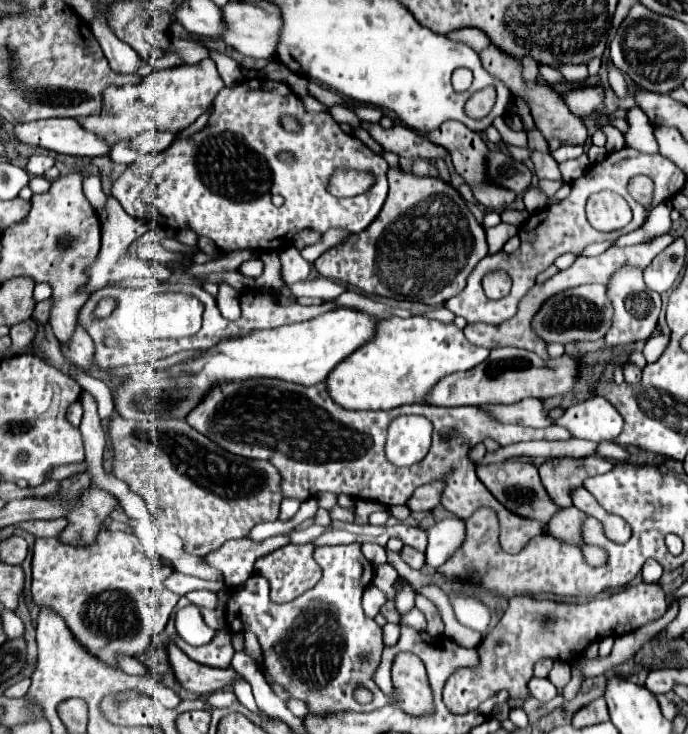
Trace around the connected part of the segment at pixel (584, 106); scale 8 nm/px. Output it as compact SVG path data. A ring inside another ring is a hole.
M585 87L585 89L577 89L577 91L571 91L567 97L565 97L565 103L569 105L569 109L583 117L587 113L595 113L599 111L599 103L603 101L603 91L599 87Z

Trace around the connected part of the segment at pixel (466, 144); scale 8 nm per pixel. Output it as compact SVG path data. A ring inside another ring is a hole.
M445 121L439 129L431 131L427 137L429 137L429 141L433 141L435 145L441 145L441 147L445 147L445 149L451 153L455 169L461 173L461 177L465 179L465 183L471 187L473 197L475 197L481 205L491 207L493 211L501 211L499 207L505 209L507 205L511 205L511 203L515 201L515 193L513 193L513 191L507 191L505 187L495 187L493 183L489 183L489 179L487 179L487 167L485 167L485 159L487 159L487 149L489 149L489 147L487 147L487 143L483 141L483 137L481 137L479 133L467 129L467 127L465 127L463 123L459 123L459 121Z

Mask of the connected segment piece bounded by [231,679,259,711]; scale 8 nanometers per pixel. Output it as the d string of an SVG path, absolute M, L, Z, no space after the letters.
M235 679L235 683L231 683L231 689L233 693L237 695L237 699L251 711L259 711L257 705L255 705L255 699L253 699L253 693L251 693L251 685L245 681L245 679Z

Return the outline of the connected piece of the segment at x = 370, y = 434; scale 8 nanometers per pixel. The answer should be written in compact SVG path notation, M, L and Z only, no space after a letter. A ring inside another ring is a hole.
M249 379L249 381L239 381L239 383L225 383L223 387L219 385L219 387L215 387L215 389L211 389L209 393L207 393L207 397L203 399L203 403L199 403L189 415L187 415L187 419L185 419L191 427L195 427L199 433L203 433L203 435L207 435L207 439L213 439L215 443L219 443L219 447L223 447L225 451L231 451L233 455L239 455L239 457L247 457L247 459L265 459L265 461L269 461L271 465L275 465L277 467L277 471L279 471L279 475L281 475L281 493L283 493L283 497L291 497L291 499L299 499L299 501L305 501L307 499L307 495L309 497L315 497L317 493L323 493L323 491L331 491L331 493L347 493L347 495L351 495L351 497L355 497L355 499L369 499L369 501L379 501L379 503L385 503L385 505L403 505L409 497L411 497L411 493L419 487L419 485L425 485L427 481L433 481L433 479L441 479L441 477L447 477L447 489L443 491L443 499L441 499L441 505L447 509L447 511L451 511L453 515L457 515L457 517L461 517L461 519L469 519L471 515L473 515L473 511L475 509L479 509L479 507L483 507L483 505L487 505L487 507L493 507L495 511L497 511L497 515L499 515L499 523L501 523L501 547L507 551L507 553L519 553L535 535L539 535L539 533L543 533L543 527L539 527L539 523L535 523L533 519L519 519L519 515L515 515L515 513L511 513L511 511L507 511L493 495L489 492L489 490L484 486L481 481L479 481L476 475L476 466L474 463L469 461L469 457L467 457L467 453L469 453L469 449L475 445L475 443L479 443L479 441L483 441L485 437L491 437L491 439L495 439L499 445L511 445L511 443L519 443L519 441L535 441L535 439L549 439L549 441L553 441L553 439L569 439L569 433L563 429L563 427L555 427L555 425L551 425L551 427L547 427L547 429L533 429L533 427L521 427L521 425L503 425L503 423L499 423L499 421L495 421L491 415L487 415L485 411L481 411L481 409L477 409L477 407L435 407L435 405L421 405L421 403L415 403L415 405L403 405L403 407L397 407L397 409L391 409L391 411L347 411L347 409L343 409L343 407L337 407L331 399L329 399L329 395L327 395L327 391L325 391L325 385L323 383L317 383L317 385L311 385L311 387L303 387L303 385L295 385L295 383L287 383L287 381L279 381L279 379ZM399 415L423 415L423 417L427 417L431 423L433 423L433 445L431 445L431 449L429 449L429 453L427 453L427 457L423 459L423 461L419 461L419 463L415 463L415 465L411 465L411 467L395 467L393 463L389 463L387 461L387 457L385 457L385 441L387 441L387 427L389 427L389 423L395 419L395 417L399 417Z

